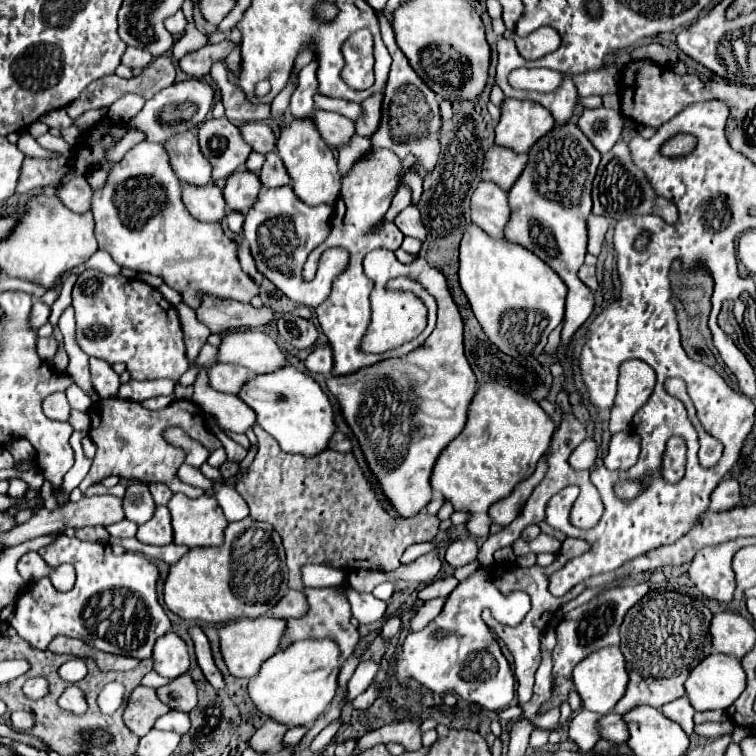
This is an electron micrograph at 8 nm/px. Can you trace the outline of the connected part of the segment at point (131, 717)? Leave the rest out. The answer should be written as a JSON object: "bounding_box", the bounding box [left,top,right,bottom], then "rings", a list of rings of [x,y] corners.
{"bounding_box":[123,686,169,736],"rings":[[[139,686],[133,690],[133,694],[127,700],[123,722],[135,736],[145,736],[153,728],[155,720],[167,712],[169,708],[161,704],[153,688]]]}

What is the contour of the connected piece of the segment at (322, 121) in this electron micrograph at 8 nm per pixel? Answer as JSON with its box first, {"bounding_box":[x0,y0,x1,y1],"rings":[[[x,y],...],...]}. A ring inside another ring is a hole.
{"bounding_box":[311,110,355,146],"rings":[[[315,110],[311,114],[311,122],[329,146],[339,146],[349,142],[349,138],[355,132],[355,124],[351,120],[327,110]]]}

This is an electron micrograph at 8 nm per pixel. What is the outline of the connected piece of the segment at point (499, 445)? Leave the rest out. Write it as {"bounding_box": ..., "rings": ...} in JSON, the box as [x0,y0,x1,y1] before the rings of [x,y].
{"bounding_box":[431,382,553,538],"rings":[[[487,382],[477,388],[469,404],[465,428],[439,454],[431,472],[431,486],[441,492],[455,506],[455,510],[469,510],[469,532],[485,538],[489,536],[491,524],[487,508],[509,496],[517,482],[535,472],[535,466],[545,454],[553,432],[553,420],[535,400],[503,384]]]}

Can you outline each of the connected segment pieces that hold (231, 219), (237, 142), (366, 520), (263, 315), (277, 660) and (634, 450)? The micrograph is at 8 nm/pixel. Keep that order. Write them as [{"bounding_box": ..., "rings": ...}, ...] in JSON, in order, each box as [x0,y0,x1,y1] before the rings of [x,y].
[{"bounding_box":[227,212,243,234],"rings":[[[227,212],[227,224],[229,224],[229,230],[233,234],[243,234],[243,214],[235,214],[235,212]]]},{"bounding_box":[199,118,251,182],"rings":[[[227,118],[205,120],[199,126],[199,146],[213,168],[211,178],[215,182],[231,176],[239,166],[243,166],[251,152],[239,136],[237,126]]]},{"bounding_box":[235,424,439,590],"rings":[[[255,424],[253,430],[259,436],[259,452],[239,476],[235,490],[243,496],[255,520],[265,520],[275,530],[283,532],[289,568],[287,586],[291,590],[303,590],[301,568],[305,564],[391,572],[399,568],[407,546],[429,542],[437,536],[439,518],[431,516],[427,510],[407,520],[389,514],[385,500],[377,494],[377,488],[367,482],[353,454],[331,448],[311,458],[287,454],[263,428]]]},{"bounding_box":[197,298,281,334],"rings":[[[203,298],[201,308],[197,308],[197,318],[203,322],[211,332],[219,334],[231,328],[261,328],[277,320],[281,312],[273,310],[271,306],[255,308],[245,302],[235,300],[219,300],[219,298]]]},{"bounding_box":[249,640,339,726],"rings":[[[299,640],[287,650],[275,652],[263,662],[257,676],[249,680],[249,696],[255,708],[267,718],[293,726],[311,726],[331,704],[337,690],[339,648],[333,640]]]},{"bounding_box":[603,432,639,470],"rings":[[[619,432],[615,434],[615,438],[611,438],[609,452],[603,462],[607,468],[627,470],[635,464],[637,456],[639,456],[639,438],[631,432]]]}]

